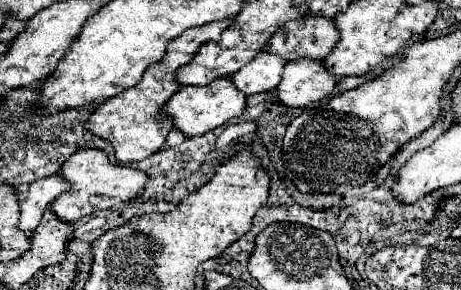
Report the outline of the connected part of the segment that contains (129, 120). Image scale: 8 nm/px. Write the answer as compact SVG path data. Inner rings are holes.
M224 18L220 22L212 22L212 24L204 24L204 26L196 26L196 28L188 28L186 32L182 32L176 40L172 40L172 44L168 44L166 56L148 66L142 80L132 86L126 88L120 96L106 100L102 106L96 108L96 112L90 116L86 128L90 132L94 132L96 136L102 136L106 140L110 140L114 144L114 154L116 160L120 162L140 162L156 152L160 152L160 148L166 142L168 132L174 128L172 116L168 116L164 112L166 102L180 90L180 82L176 80L176 72L178 68L186 66L198 52L198 48L208 42L208 40L216 40L220 38L220 32L228 26L234 24L234 18Z

